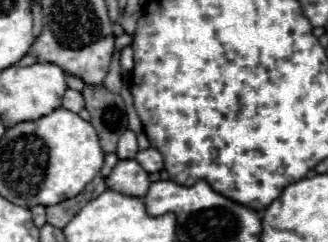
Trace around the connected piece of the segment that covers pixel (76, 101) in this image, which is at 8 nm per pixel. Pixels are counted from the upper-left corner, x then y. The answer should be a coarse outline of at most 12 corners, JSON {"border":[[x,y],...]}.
{"border":[[68,88],[62,106],[70,112],[84,108],[80,92]]}

